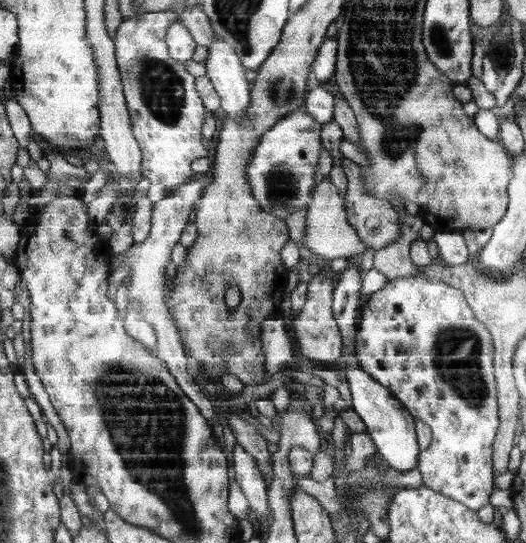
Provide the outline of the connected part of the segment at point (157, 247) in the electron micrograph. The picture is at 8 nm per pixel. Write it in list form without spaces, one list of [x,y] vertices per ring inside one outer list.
[[[193,180],[191,183],[179,186],[175,190],[166,190],[163,199],[153,204],[153,217],[150,236],[141,243],[134,243],[131,249],[121,259],[114,256],[112,260],[113,268],[130,268],[130,288],[128,288],[127,297],[131,304],[139,306],[139,313],[144,320],[147,320],[156,331],[156,342],[158,348],[150,351],[150,353],[168,366],[168,371],[176,378],[176,384],[180,384],[180,389],[199,409],[202,414],[209,419],[213,425],[216,410],[214,404],[210,402],[209,395],[198,386],[194,381],[194,376],[190,376],[188,372],[188,360],[190,360],[185,342],[183,341],[177,322],[174,320],[172,311],[167,303],[168,286],[166,285],[166,266],[172,258],[174,247],[181,241],[184,229],[189,225],[188,218],[195,210],[195,205],[204,194],[204,189],[210,183],[204,183]]]

